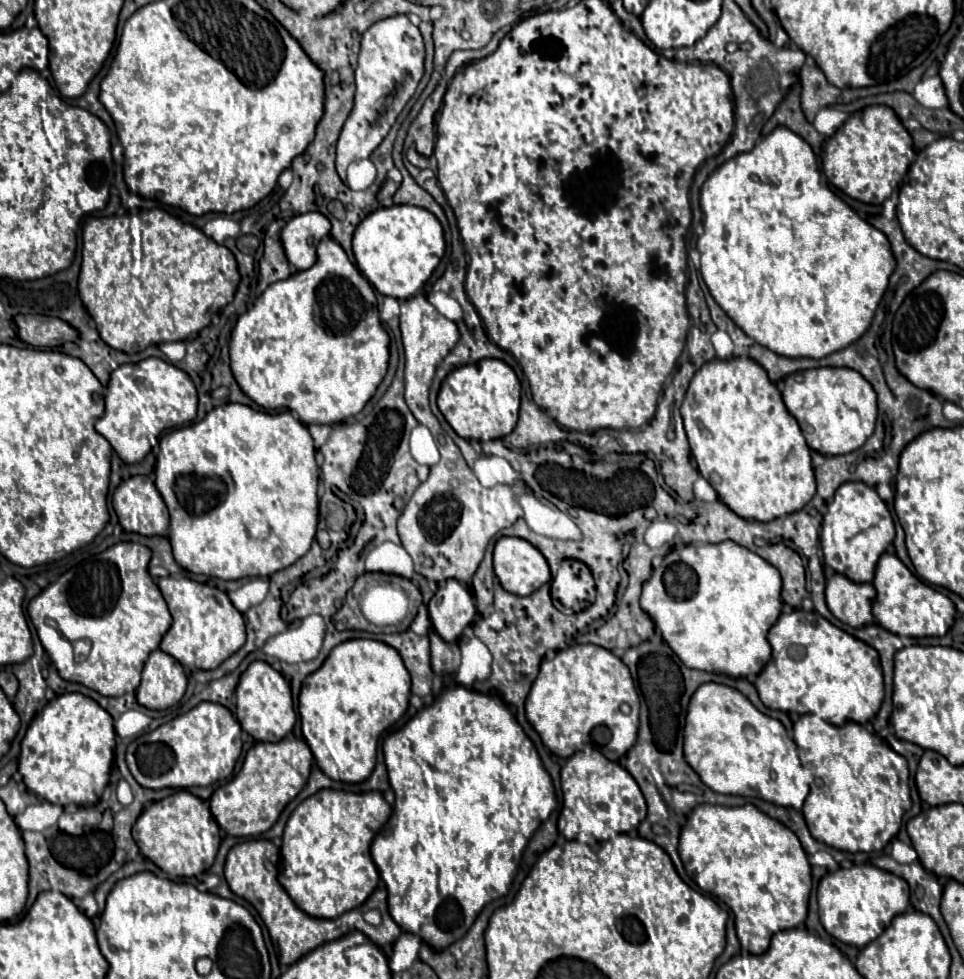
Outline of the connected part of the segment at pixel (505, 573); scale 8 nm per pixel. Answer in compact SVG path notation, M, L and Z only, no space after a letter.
M502 536L494 546L494 572L504 590L528 596L550 580L546 558L522 538Z

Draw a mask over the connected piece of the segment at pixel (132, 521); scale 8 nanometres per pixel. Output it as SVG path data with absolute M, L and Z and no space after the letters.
M138 474L122 482L112 496L112 506L124 530L144 536L166 534L168 508L148 476Z

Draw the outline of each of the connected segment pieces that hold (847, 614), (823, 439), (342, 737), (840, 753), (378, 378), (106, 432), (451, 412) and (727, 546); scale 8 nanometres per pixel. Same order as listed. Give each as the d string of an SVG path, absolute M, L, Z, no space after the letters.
M834 574L826 580L826 604L828 610L844 624L860 628L870 624L872 618L872 600L876 590L868 582L852 582L842 574Z
M810 368L804 370L804 382L796 382L794 374L784 380L782 398L788 412L798 420L812 450L824 456L850 454L858 450L874 432L878 418L878 398L872 384L852 368Z
M370 638L334 646L324 664L302 682L298 696L302 734L322 772L350 784L366 780L376 764L380 734L406 712L408 698L410 674L392 646Z
M804 714L794 722L794 742L810 754L818 780L810 786L802 808L810 834L846 852L884 848L898 834L902 816L912 806L904 756L858 722L830 724L816 714Z
M326 236L320 242L320 246L316 248L316 262L314 262L312 268L294 272L290 278L278 280L272 286L268 286L264 290L264 294L254 302L254 306L238 318L238 322L232 330L232 338L230 338L230 366L232 366L234 378L240 384L242 392L248 398L252 398L258 406L262 406L262 408L282 408L282 410L296 412L304 424L340 424L342 420L358 414L364 408L364 404L372 398L372 394L376 392L376 388L382 382L382 378L386 374L386 368L388 368L388 344L390 344L390 338L388 338L388 334L382 328L382 322L378 318L376 296L374 296L374 290L372 290L370 282L350 262L350 258L342 250L342 246L336 240L332 240L330 236Z
M146 358L138 364L122 364L110 374L104 402L106 410L102 418L96 420L94 428L110 442L126 464L134 464L152 450L166 429L190 424L196 418L198 394L184 370L162 358Z
M482 360L480 364L470 364L452 370L440 388L438 408L454 432L466 440L488 442L510 434L518 420L520 408L520 382L514 370L502 360Z
M732 542L682 546L680 550L676 548L666 554L662 564L654 568L652 576L644 582L640 606L650 614L660 628L662 638L688 668L710 670L728 676L754 676L770 660L772 648L766 640L766 634L782 610L780 588L782 582L778 570L748 548Z

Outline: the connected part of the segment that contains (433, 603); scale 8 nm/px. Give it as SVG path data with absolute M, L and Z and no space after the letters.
M446 580L438 584L436 594L428 602L428 612L434 630L444 640L454 642L476 616L474 596L466 584L458 580Z

